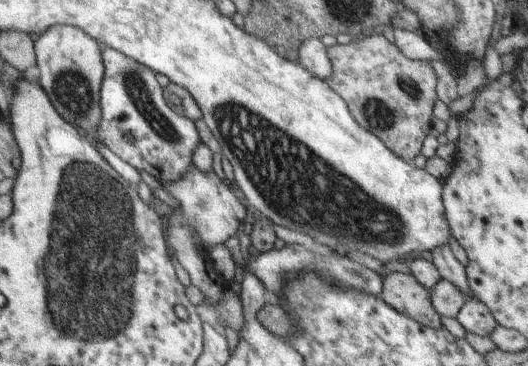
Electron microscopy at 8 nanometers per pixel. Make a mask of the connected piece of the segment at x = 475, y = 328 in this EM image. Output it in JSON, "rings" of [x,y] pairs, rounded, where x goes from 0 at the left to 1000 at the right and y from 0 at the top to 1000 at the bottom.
{"rings":[[[896,814],[881,825],[862,872],[883,910],[888,907],[907,921],[922,918],[936,902],[936,891],[943,891],[932,858],[924,852],[924,842]]]}

